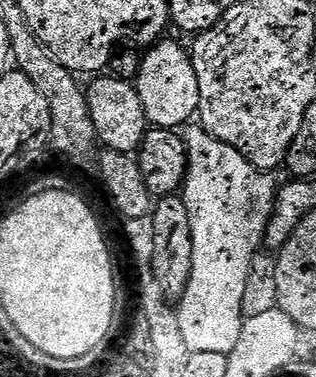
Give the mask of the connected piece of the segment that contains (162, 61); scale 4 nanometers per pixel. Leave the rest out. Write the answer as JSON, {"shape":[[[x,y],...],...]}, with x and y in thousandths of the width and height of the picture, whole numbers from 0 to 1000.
{"shape":[[[513,109],[468,138],[434,188],[427,228],[434,255],[459,292],[459,313],[487,340],[560,342],[570,326],[595,329],[598,313],[627,302],[636,260],[630,215],[617,204],[601,138],[560,114]]]}

